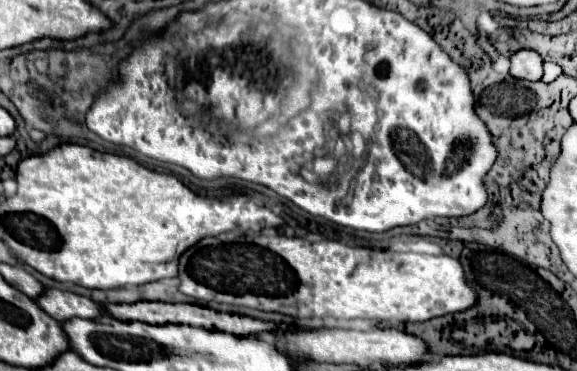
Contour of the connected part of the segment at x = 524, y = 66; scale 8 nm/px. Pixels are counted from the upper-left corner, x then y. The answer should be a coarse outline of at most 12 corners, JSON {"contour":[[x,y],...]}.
{"contour":[[534,50],[512,58],[510,74],[518,80],[540,80],[542,58]]}

